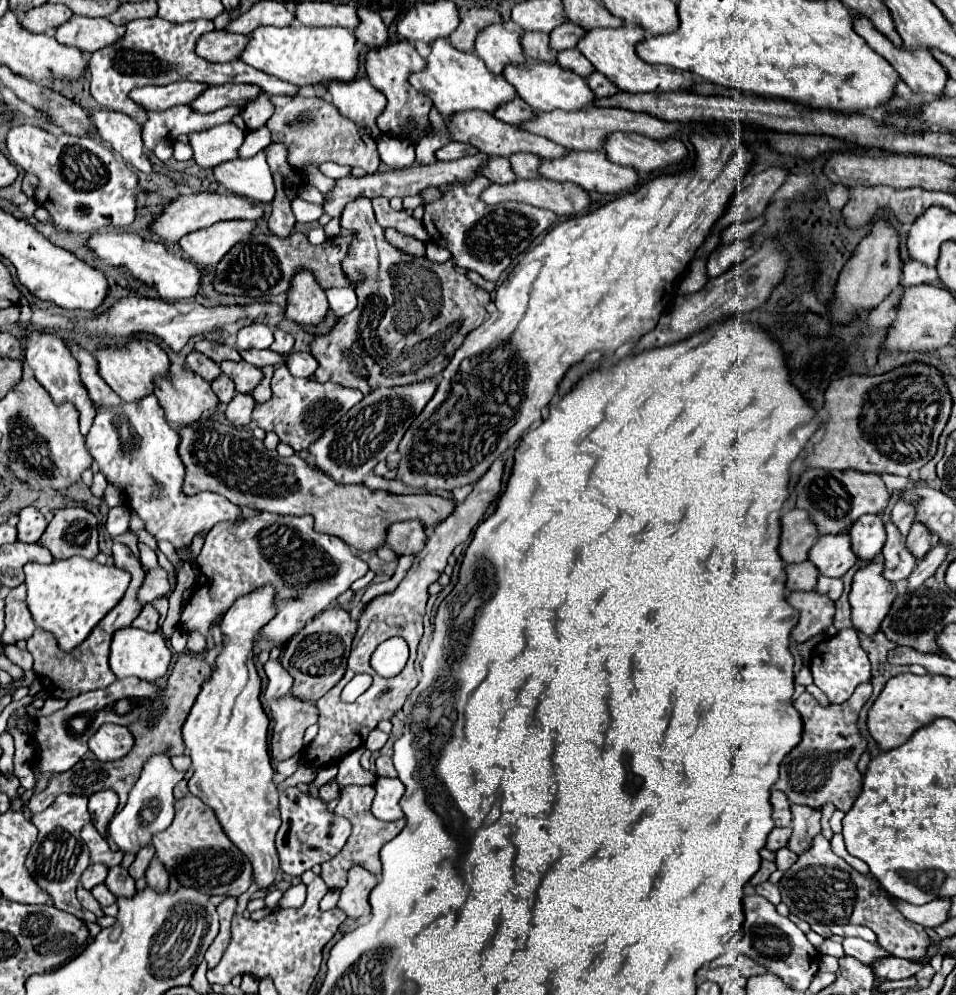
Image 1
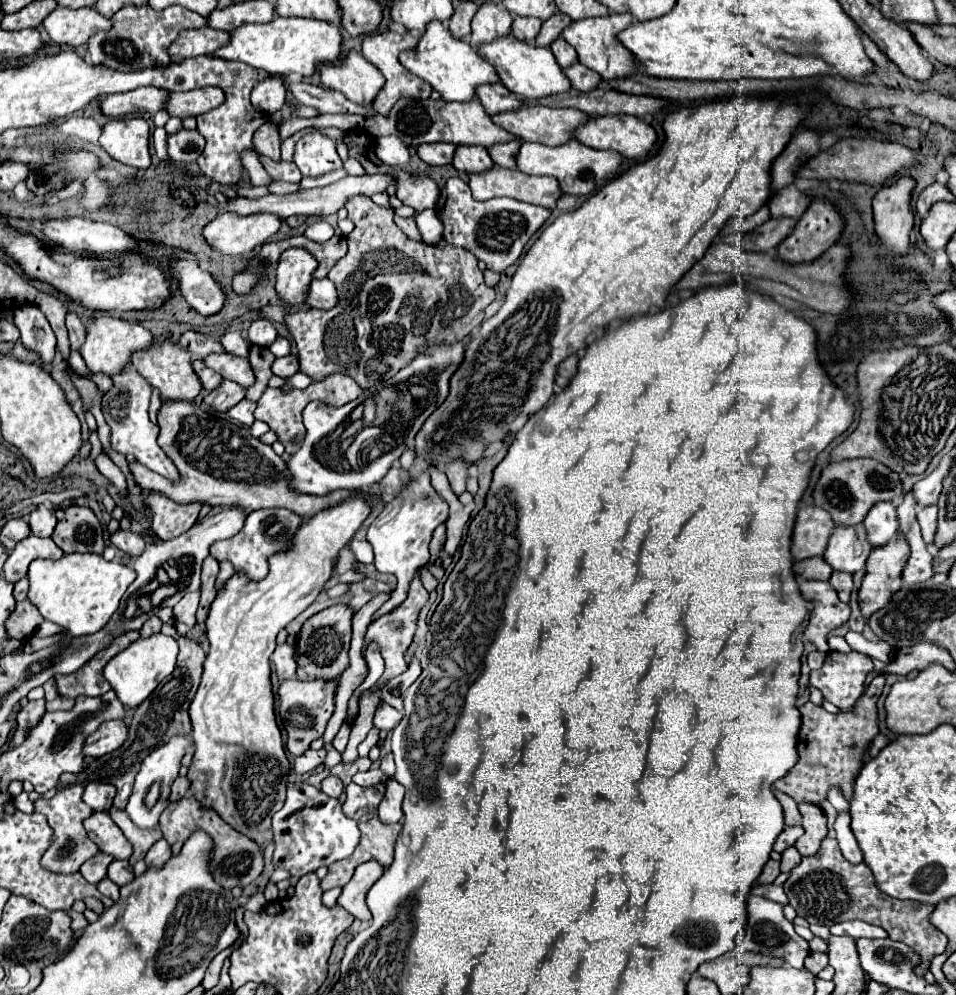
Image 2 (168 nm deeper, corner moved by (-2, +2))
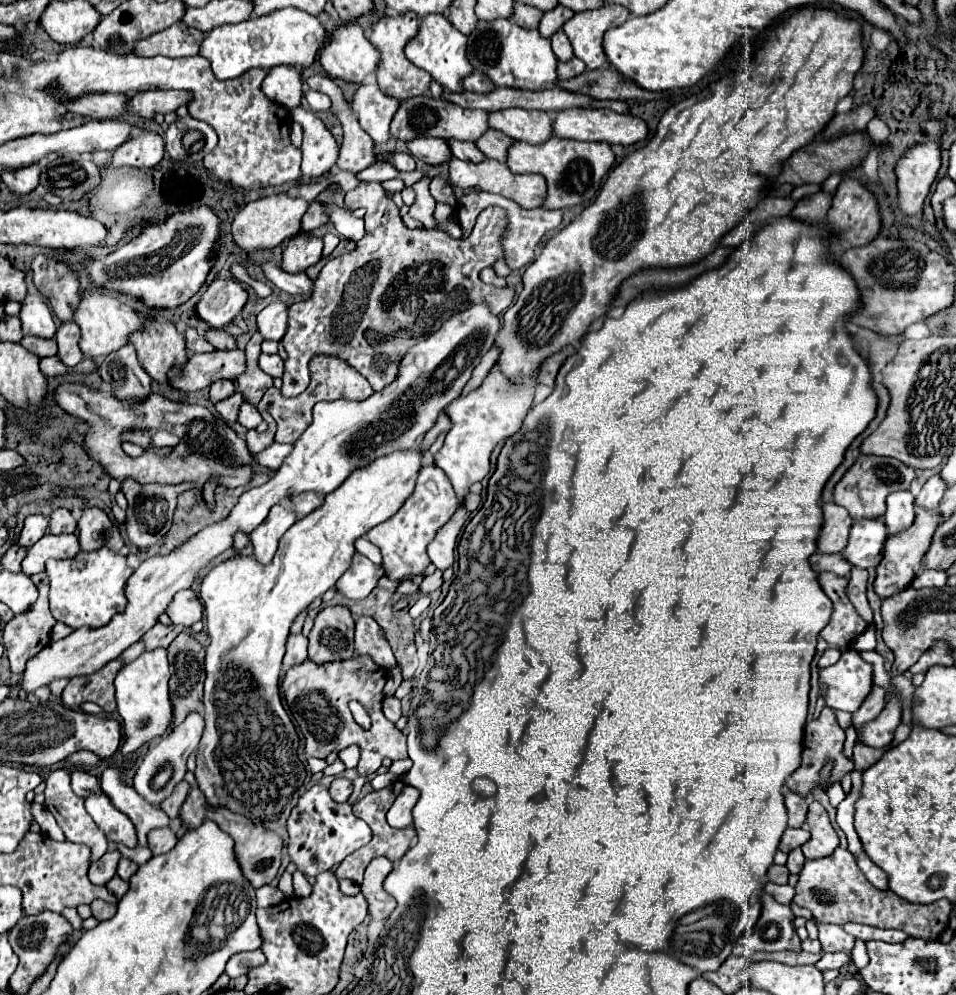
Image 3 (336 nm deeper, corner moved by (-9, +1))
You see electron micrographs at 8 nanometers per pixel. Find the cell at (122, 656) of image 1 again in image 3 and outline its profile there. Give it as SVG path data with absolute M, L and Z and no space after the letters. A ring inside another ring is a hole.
M159 648L153 652L143 652L135 662L129 662L119 670L115 678L115 698L117 698L117 712L123 718L123 742L121 754L129 756L167 734L167 728L173 722L173 704L169 700L169 662L167 650Z

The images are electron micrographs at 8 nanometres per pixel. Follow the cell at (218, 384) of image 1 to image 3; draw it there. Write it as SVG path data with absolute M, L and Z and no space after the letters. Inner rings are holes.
M235 392L231 398L227 398L227 400L223 400L223 402L217 402L215 408L217 408L217 412L219 412L227 422L235 422L241 402L243 402L243 394L241 394L241 392Z

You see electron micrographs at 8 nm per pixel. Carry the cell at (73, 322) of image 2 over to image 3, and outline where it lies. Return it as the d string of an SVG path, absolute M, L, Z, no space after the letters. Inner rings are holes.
M37 254L31 262L31 272L35 288L49 300L53 314L63 322L71 320L71 310L79 302L79 278L75 270L63 260Z

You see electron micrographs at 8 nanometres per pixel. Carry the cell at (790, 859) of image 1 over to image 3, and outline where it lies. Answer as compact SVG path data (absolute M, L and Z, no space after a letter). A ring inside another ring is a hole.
M795 848L789 852L789 860L787 860L787 868L791 874L799 874L801 868L803 868L803 862L805 862L805 856L801 852L801 848Z

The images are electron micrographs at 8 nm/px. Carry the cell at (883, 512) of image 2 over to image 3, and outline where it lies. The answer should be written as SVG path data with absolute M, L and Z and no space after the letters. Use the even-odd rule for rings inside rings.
M909 490L893 492L887 498L887 512L885 512L883 520L887 524L889 536L893 536L901 530L907 530L913 524L913 516L915 516L913 508L915 508L915 496Z

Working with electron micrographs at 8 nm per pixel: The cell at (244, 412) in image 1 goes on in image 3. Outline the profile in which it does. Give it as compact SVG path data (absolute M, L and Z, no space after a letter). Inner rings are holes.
M243 402L243 404L241 404L241 410L239 410L239 422L241 422L241 426L245 426L247 430L251 430L251 428L257 428L257 426L263 422L263 418L261 418L261 414L257 412L257 408L255 408L253 404Z

